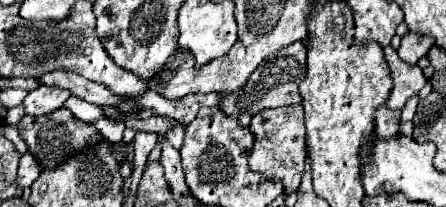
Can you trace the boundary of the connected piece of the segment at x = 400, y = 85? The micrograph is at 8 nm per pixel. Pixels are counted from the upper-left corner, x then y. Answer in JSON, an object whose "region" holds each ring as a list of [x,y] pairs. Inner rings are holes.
{"region":[[[385,47],[383,52],[393,77],[393,89],[391,89],[391,97],[387,105],[389,109],[403,109],[403,105],[427,85],[427,77],[417,65],[411,67],[403,63],[395,49]]]}

